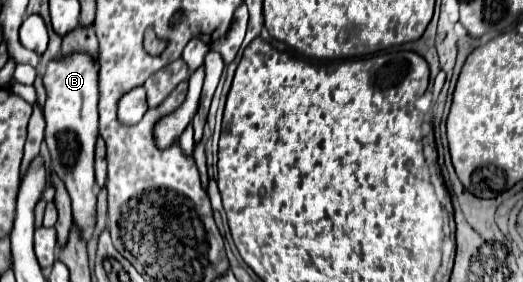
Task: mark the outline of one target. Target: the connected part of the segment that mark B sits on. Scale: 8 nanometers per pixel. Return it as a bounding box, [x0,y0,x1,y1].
[43,54,97,234]

